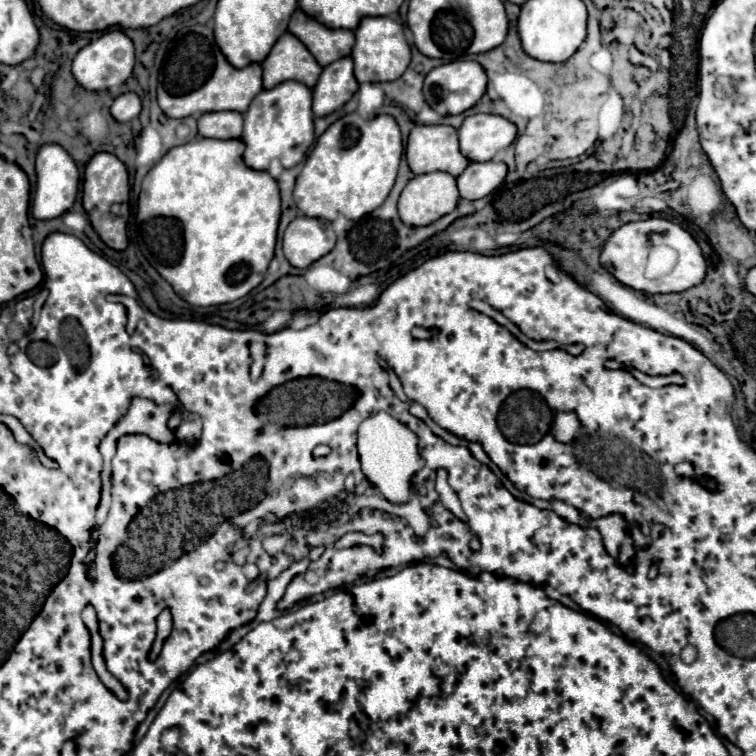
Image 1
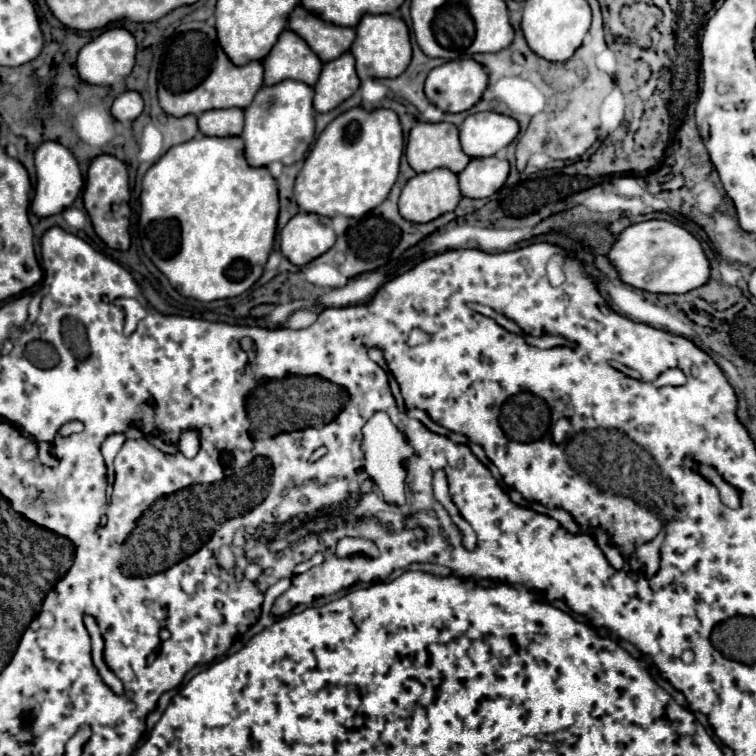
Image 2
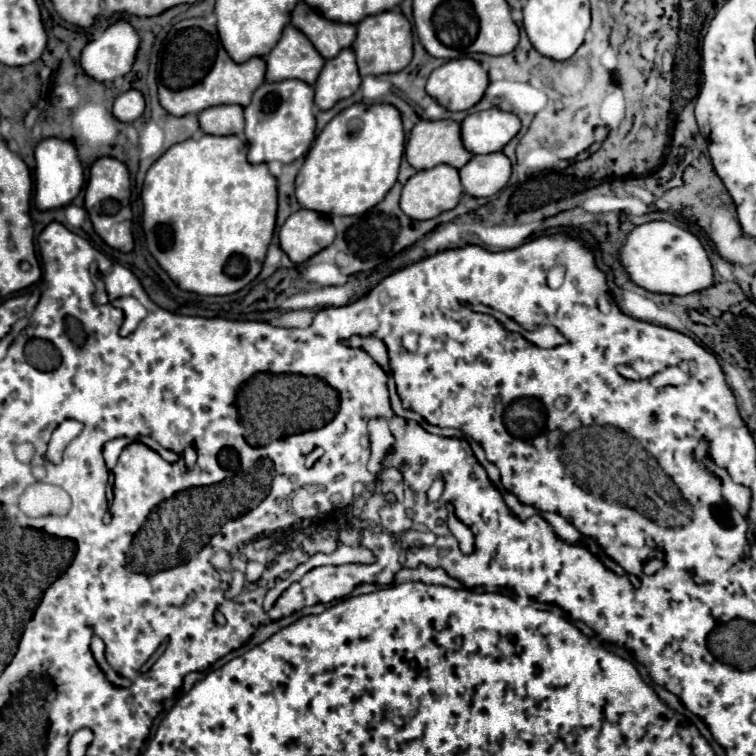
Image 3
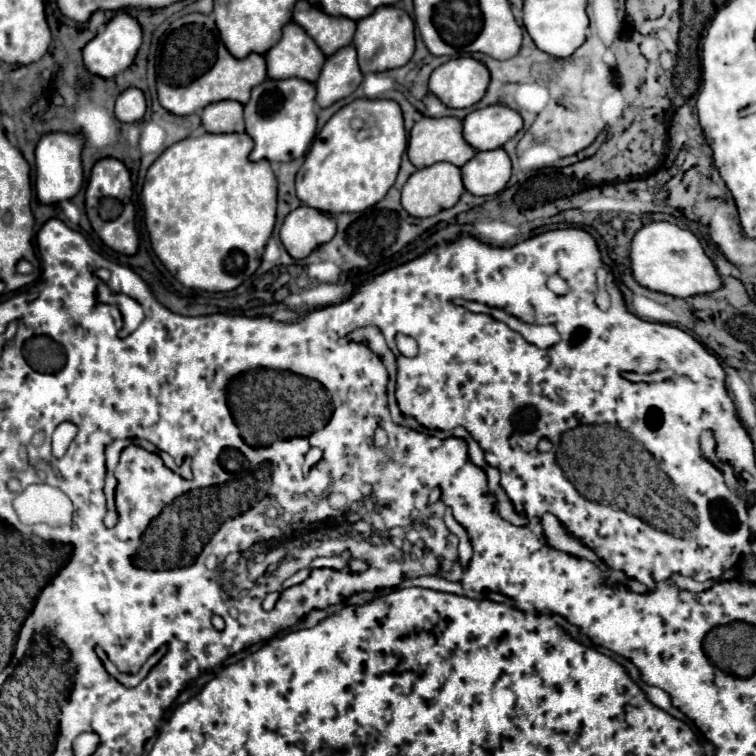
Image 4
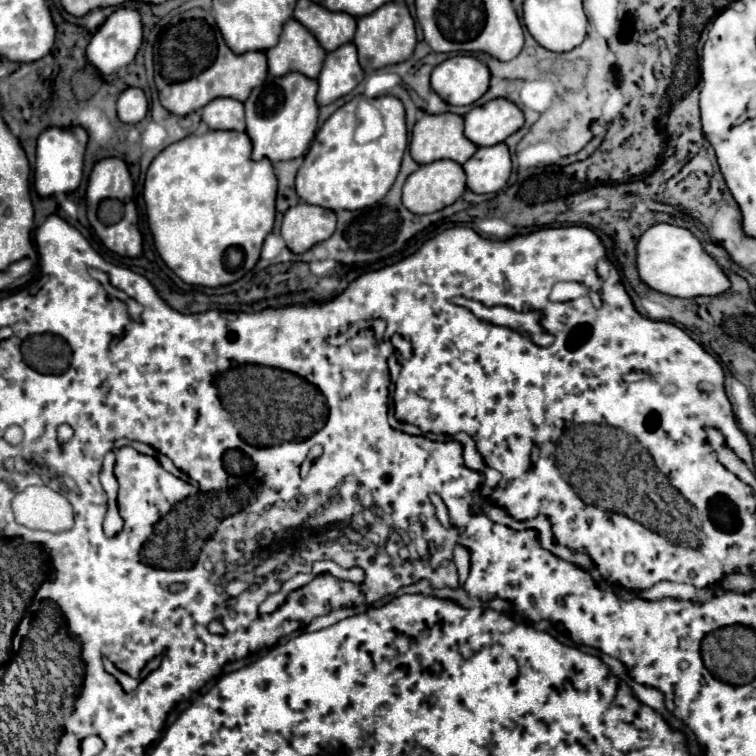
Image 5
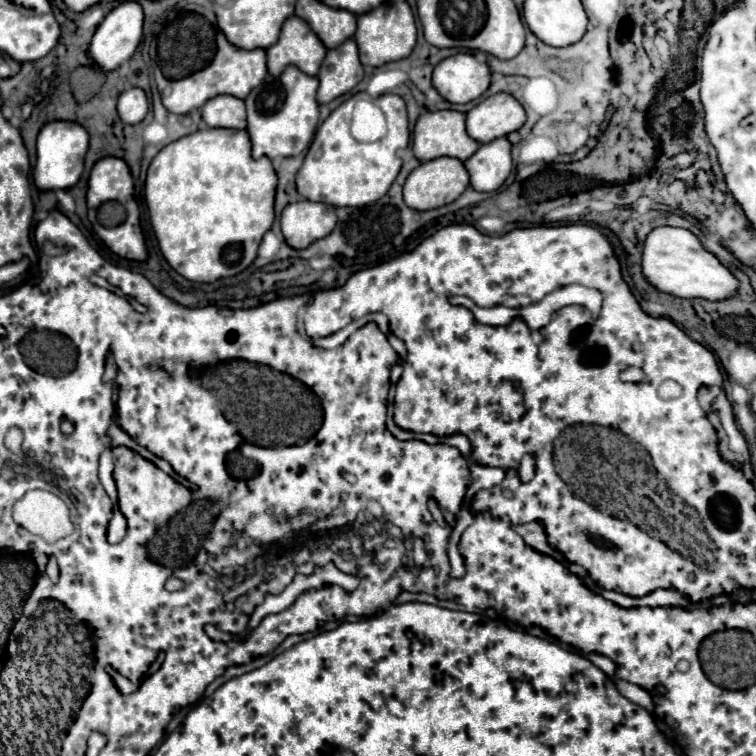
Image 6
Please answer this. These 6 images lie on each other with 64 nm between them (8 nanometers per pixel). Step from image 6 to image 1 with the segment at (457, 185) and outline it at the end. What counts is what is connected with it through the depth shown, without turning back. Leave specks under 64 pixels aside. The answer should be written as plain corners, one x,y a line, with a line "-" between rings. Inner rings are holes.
448,172
414,176
400,194
398,212
404,224
426,226
452,212
460,200
456,178

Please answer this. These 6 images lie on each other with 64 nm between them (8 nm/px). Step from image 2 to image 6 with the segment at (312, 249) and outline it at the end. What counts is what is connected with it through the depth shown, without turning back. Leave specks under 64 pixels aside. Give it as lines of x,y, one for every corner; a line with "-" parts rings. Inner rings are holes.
300,200
284,208
280,222
286,242
292,248
300,250
332,232
332,228
336,226
336,212
334,206

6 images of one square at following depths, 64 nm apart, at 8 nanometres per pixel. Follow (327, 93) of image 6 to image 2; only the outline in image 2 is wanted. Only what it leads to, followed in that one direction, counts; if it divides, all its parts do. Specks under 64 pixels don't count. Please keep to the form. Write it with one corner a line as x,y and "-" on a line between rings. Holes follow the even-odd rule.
344,52
336,60
324,64
322,74
314,86
314,108
316,112
328,112
340,102
350,98
360,86
360,78
354,68
350,52

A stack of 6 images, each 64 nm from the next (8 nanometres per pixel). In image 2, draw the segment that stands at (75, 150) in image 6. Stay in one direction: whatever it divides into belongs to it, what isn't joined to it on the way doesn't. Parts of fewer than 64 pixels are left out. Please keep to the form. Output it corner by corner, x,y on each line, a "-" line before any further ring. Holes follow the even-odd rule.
46,140
36,148
34,158
36,158
36,190
32,200
32,212
36,216
52,216
66,210
76,200
84,186
82,172
74,154
60,142

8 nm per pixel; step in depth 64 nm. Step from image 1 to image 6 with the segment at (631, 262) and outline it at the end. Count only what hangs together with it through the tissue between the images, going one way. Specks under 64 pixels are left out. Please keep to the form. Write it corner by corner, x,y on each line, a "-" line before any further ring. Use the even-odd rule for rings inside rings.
662,226
648,234
642,252
642,272
652,286
678,298
718,302
732,298
740,286
738,278
712,252
708,252
690,230
678,227

